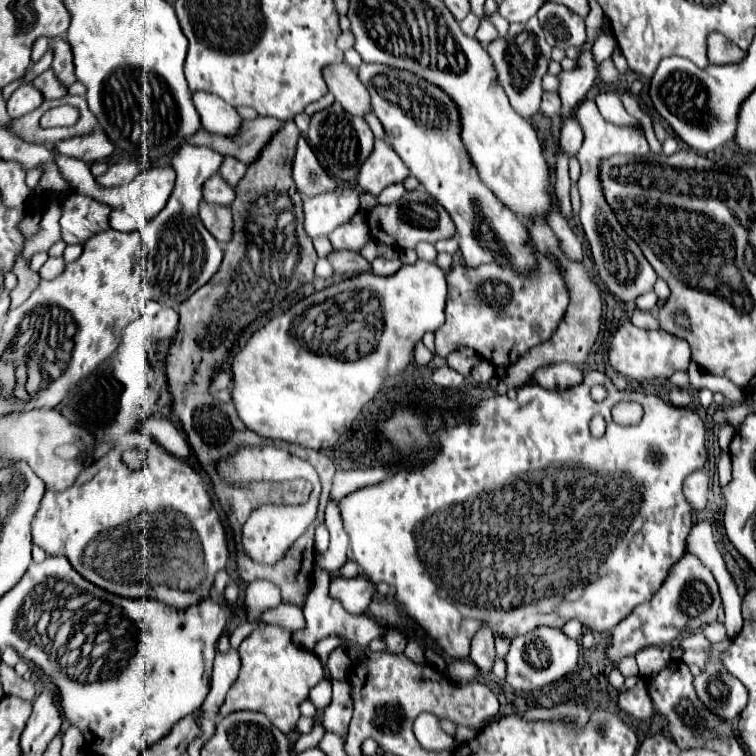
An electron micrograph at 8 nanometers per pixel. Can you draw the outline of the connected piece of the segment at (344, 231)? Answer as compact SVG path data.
M357 212L349 222L331 232L331 244L335 250L359 250L369 240L367 218Z

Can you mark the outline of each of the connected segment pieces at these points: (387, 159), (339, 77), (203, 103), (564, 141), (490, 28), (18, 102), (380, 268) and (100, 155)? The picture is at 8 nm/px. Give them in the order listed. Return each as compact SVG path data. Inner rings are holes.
M375 142L375 152L369 156L359 172L359 186L369 194L379 194L383 188L403 182L409 176L409 170L395 154L395 150L385 142Z
M333 64L333 66L327 66L323 74L335 100L349 114L365 116L371 112L371 96L351 66Z
M195 92L193 102L195 102L197 112L201 114L203 128L209 134L233 138L241 132L243 118L237 114L237 110L231 104L227 104L219 96L211 96L211 94L205 94L205 92Z
M569 116L565 120L565 126L561 130L559 142L561 142L563 150L567 152L567 156L573 156L581 148L581 144L583 144L583 130L581 130L579 122L575 120L575 116Z
M483 20L481 26L479 26L479 30L477 30L477 34L475 34L475 38L477 38L477 40L481 42L481 46L485 48L485 46L489 46L489 44L497 38L497 28L493 26L491 20Z
M23 84L19 90L13 92L13 96L7 102L7 114L11 118L19 118L31 110L35 110L37 106L43 104L43 94L33 86L33 84Z
M375 258L371 262L371 268L375 274L379 276L391 276L391 272L397 272L397 268L401 266L401 262L397 258Z
M97 128L93 134L61 140L55 144L55 150L63 156L83 160L87 164L105 160L113 152L113 144L103 136L103 130Z

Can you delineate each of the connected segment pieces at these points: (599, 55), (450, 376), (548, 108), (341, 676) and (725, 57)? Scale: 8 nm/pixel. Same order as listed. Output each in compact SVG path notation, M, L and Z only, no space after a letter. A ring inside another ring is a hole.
M599 34L599 38L597 38L595 44L593 44L593 56L595 56L595 60L597 60L597 62L603 62L603 60L611 58L613 46L615 46L615 42L613 42L611 36Z
M441 366L433 372L433 382L441 388L459 388L463 382L463 376L449 366Z
M543 92L543 102L541 102L541 112L551 118L561 112L561 102L555 92Z
M337 648L327 658L327 670L331 680L345 680L351 672L351 660L347 660L347 654L343 648Z
M711 32L707 36L707 58L711 64L735 64L743 60L745 52L735 48L723 34Z

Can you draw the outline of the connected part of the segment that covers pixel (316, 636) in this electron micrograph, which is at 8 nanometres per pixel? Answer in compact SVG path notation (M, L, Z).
M315 570L315 584L313 584L313 592L307 598L307 606L303 610L305 620L307 620L307 628L305 630L297 630L293 632L293 642L299 644L301 648L309 648L313 650L315 644L331 634L339 634L341 638L345 638L345 644L351 644L351 640L359 640L359 644L369 644L375 638L383 638L387 634L387 626L379 624L375 620L363 620L363 616L359 616L359 620L355 620L353 614L345 612L345 608L341 606L339 600L335 600L329 594L329 586L331 586L331 574L327 570Z

